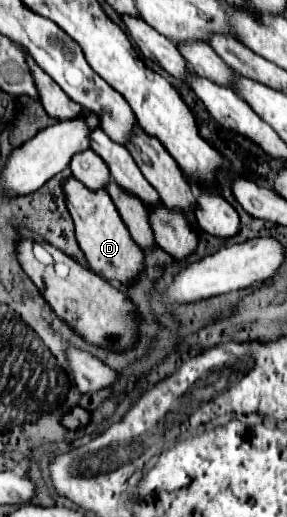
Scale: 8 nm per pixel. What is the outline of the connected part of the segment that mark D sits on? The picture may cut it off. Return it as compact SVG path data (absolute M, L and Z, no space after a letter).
M74 177L64 181L64 191L66 191L66 205L76 225L76 241L86 255L88 267L100 273L108 281L118 281L122 285L134 285L144 271L144 253L132 241L128 229L124 227L124 221L120 219L120 213L112 197L108 197L106 191L86 189Z

